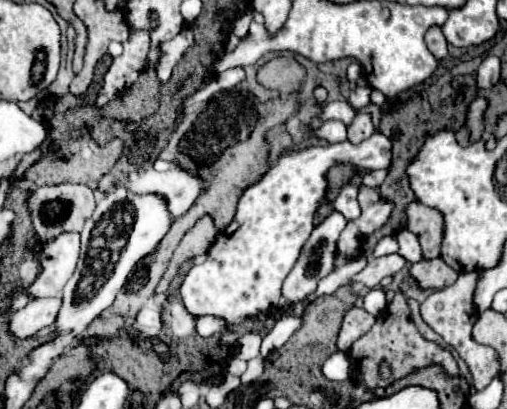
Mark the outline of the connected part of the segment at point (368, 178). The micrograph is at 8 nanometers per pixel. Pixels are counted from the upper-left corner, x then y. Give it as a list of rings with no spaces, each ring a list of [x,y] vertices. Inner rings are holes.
[[[370,171],[370,173],[364,173],[362,175],[362,181],[360,185],[366,185],[366,187],[380,187],[382,181],[386,177],[386,171]]]

